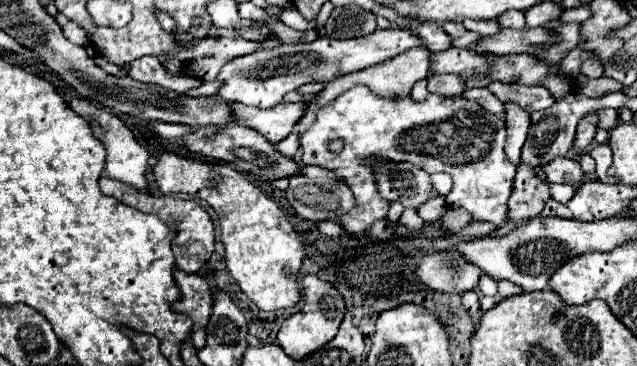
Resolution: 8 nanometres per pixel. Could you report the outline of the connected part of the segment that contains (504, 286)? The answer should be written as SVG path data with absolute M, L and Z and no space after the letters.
M497 281L497 287L499 287L499 295L505 299L505 297L511 297L511 295L517 295L517 293L521 293L523 289L519 287L519 285L515 285L515 283L511 283L511 281Z

